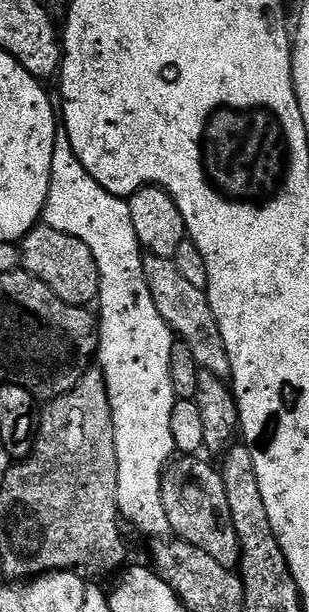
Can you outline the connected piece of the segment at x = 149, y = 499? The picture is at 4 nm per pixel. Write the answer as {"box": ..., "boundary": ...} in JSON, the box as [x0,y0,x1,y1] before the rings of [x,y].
{"box":[44,127,176,539],"boundary":[[[65,127],[59,128],[54,140],[44,224],[56,231],[64,231],[64,235],[72,235],[80,239],[80,243],[84,243],[84,247],[92,251],[92,259],[96,259],[96,267],[100,271],[100,291],[96,302],[96,309],[100,314],[96,357],[99,362],[102,360],[100,368],[108,387],[108,399],[114,424],[116,459],[118,460],[119,514],[125,520],[127,517],[140,532],[147,533],[150,539],[169,538],[171,536],[170,524],[162,502],[162,475],[176,453],[172,439],[172,407],[176,398],[170,374],[170,356],[176,334],[170,324],[160,315],[160,311],[156,311],[152,291],[148,291],[148,283],[144,275],[144,250],[142,244],[136,239],[136,227],[132,227],[129,200],[104,191],[104,187],[100,187],[100,183],[96,183],[96,179],[88,175],[88,171],[72,151],[72,143],[68,139],[68,131]]]}

